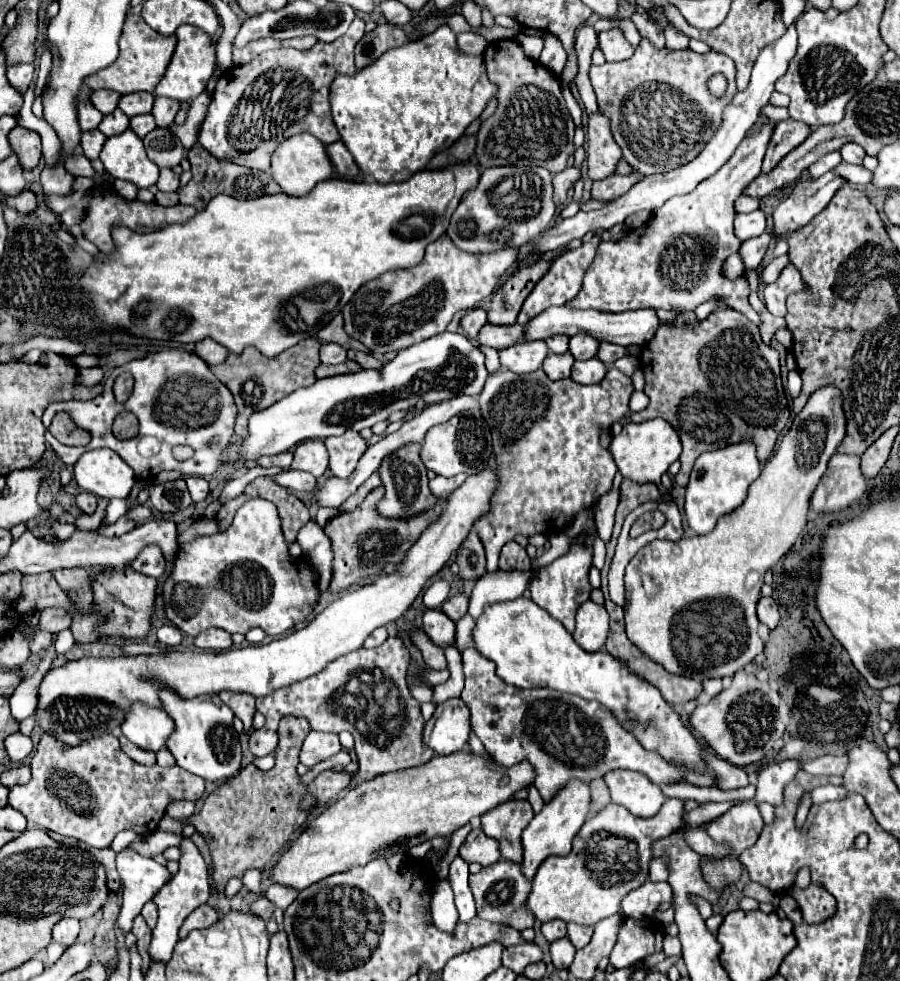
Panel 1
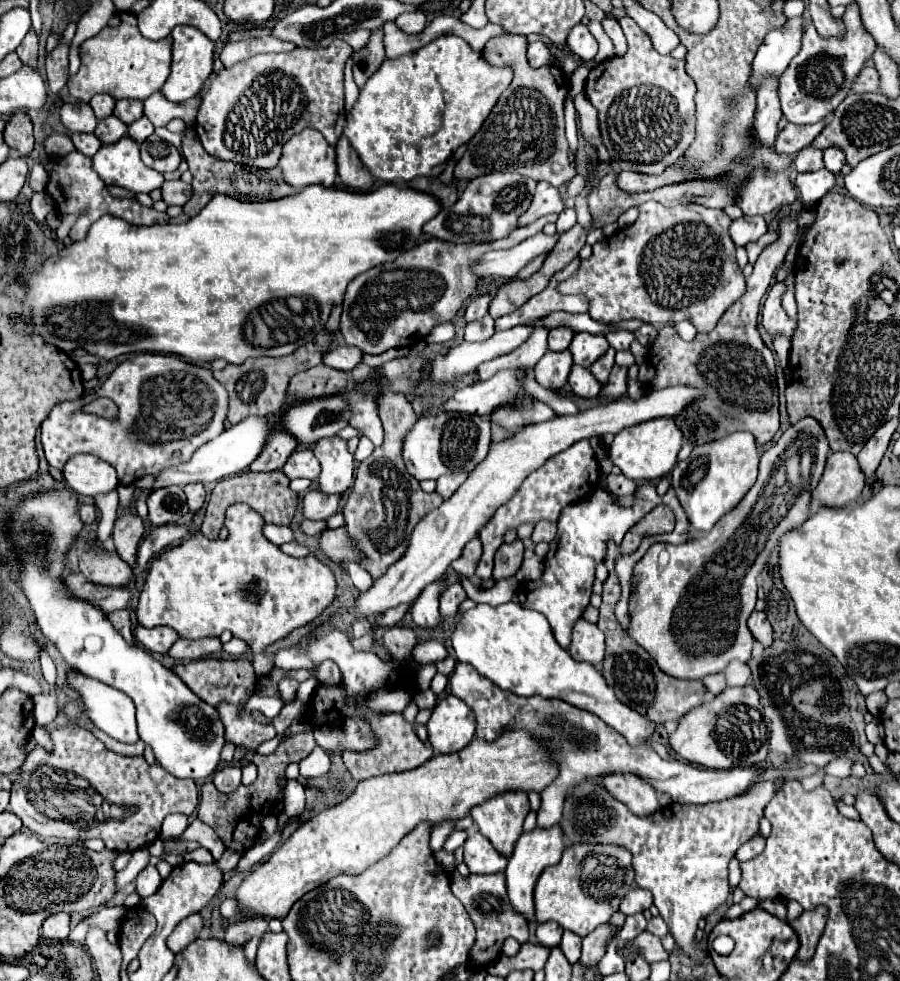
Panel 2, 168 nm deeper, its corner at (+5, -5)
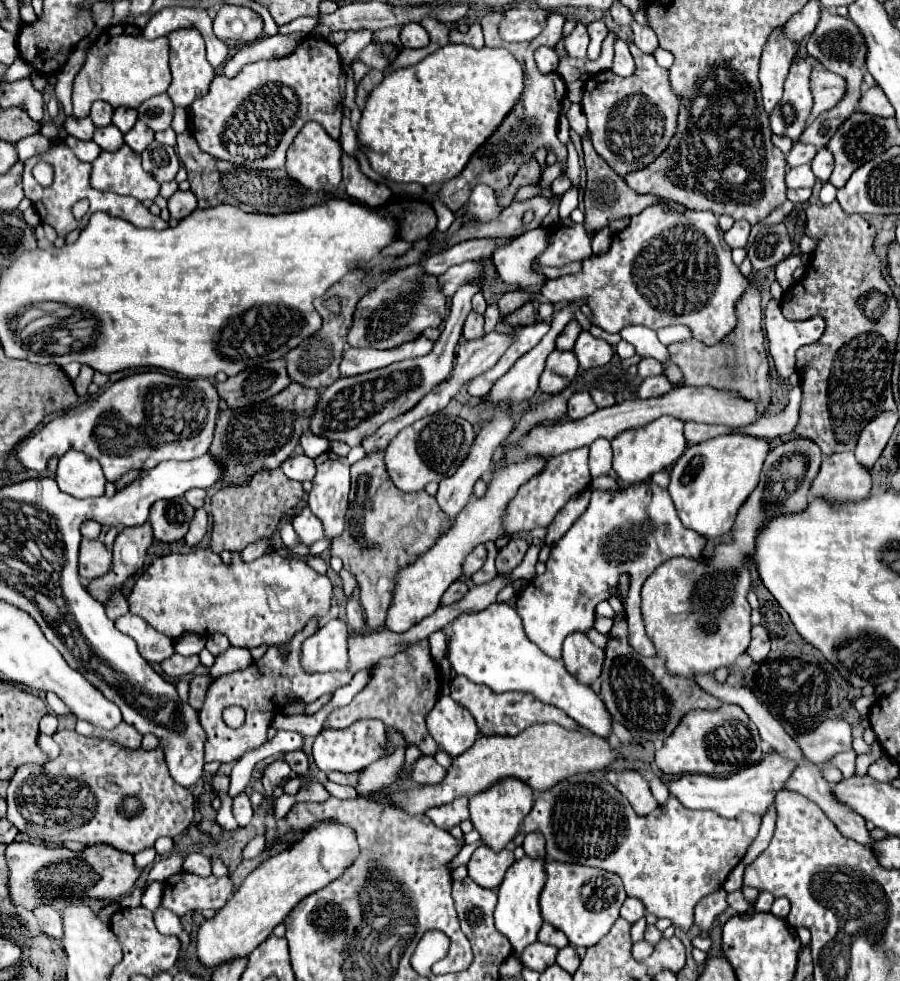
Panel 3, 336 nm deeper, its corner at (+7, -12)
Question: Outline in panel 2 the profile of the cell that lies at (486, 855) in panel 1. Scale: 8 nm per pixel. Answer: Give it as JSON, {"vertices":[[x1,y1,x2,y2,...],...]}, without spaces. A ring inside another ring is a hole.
{"vertices":[[480,833,470,835,462,847,464,863,468,865,470,873,498,873,506,869,508,859,504,859,484,835]]}

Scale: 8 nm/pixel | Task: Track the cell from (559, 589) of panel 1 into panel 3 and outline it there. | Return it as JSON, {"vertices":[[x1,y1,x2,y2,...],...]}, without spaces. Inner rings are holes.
{"vertices":[[648,480,616,490,592,490,586,512,552,546,546,574,530,580,516,600,516,612,524,622,524,632,550,658,560,658,562,640,572,632,592,628,596,606,612,594,620,598,618,578,628,574,630,588,624,608,630,624,630,644,642,656,654,656,656,648,644,630,640,612,640,588,662,562,676,556,700,560,704,546,706,538,682,526,668,490,656,482],[608,556,616,556,616,562,608,560]]}

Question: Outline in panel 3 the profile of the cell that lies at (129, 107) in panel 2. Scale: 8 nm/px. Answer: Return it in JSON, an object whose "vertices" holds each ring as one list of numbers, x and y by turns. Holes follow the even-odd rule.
{"vertices":[[116,108,114,110,114,116,112,116,112,124,122,130,122,132,128,132,132,130,132,126,136,124,136,110,134,108]]}

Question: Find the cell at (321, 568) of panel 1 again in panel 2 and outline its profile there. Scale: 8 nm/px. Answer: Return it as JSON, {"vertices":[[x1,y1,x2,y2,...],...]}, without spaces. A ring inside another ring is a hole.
{"vertices":[[266,525,264,527,266,539,270,539,274,545,282,545,288,541,294,541,294,531,290,527,278,527,278,525]]}

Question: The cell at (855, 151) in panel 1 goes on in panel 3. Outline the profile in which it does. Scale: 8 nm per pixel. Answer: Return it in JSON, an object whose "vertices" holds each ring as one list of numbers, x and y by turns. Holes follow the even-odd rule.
{"vertices":[[820,148,820,150,816,152,816,156,812,158,812,162,810,162,810,168,812,168,814,176,816,176,818,180,822,180,822,182,826,182,826,180,830,178,832,166,834,166,834,156,832,156,832,152,828,152,826,148]]}

